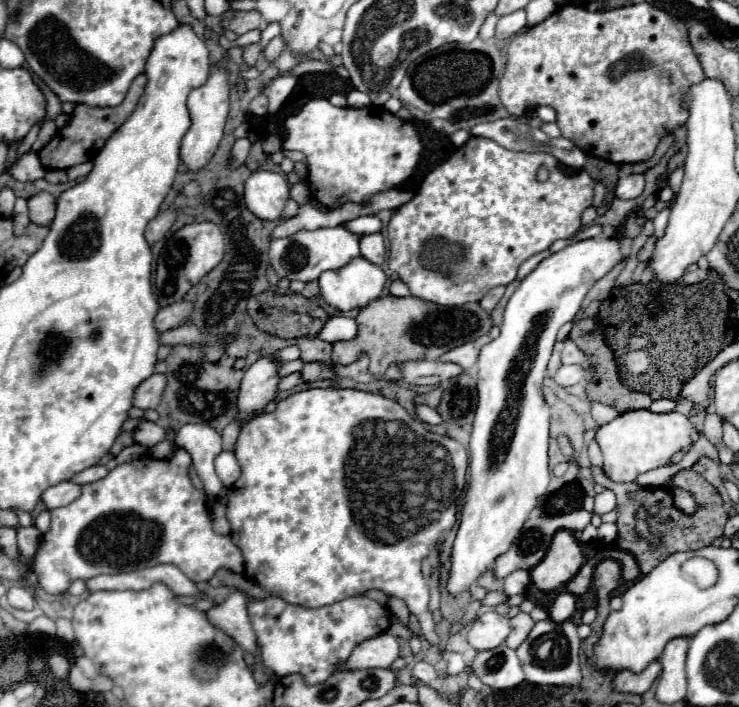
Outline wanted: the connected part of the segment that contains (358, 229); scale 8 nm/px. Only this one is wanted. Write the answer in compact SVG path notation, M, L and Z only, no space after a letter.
M368 214L368 216L358 216L356 220L348 222L346 226L348 226L354 234L364 236L364 234L374 234L374 232L380 232L382 222L380 222L380 218L378 218L376 214Z

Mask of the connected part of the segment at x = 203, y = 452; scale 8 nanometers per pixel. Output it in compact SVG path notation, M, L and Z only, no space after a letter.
M184 424L176 432L176 446L188 448L198 478L210 498L216 498L222 490L222 482L214 470L214 460L222 452L221 435L208 424Z

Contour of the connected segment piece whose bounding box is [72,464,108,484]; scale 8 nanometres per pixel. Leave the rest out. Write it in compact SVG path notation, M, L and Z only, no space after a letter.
M96 464L96 466L92 466L92 468L86 468L86 470L78 472L78 474L74 474L74 476L72 476L72 482L76 482L76 484L88 484L88 482L96 482L96 480L100 480L100 478L102 478L106 472L108 472L108 470L106 470L104 466Z

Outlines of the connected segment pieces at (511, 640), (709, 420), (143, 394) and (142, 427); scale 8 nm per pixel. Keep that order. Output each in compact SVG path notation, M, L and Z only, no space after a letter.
M520 612L518 616L514 616L510 620L510 628L512 628L512 632L510 632L508 640L506 640L506 646L508 648L518 648L528 638L530 630L534 628L534 622L532 622L532 618L528 614Z
M708 414L706 416L706 422L704 422L704 430L706 438L714 444L714 446L720 446L722 444L722 420L716 416L716 414Z
M152 374L146 378L136 390L134 390L134 406L146 410L146 408L156 408L160 402L160 396L164 392L164 374Z
M142 420L142 422L138 424L138 428L132 432L132 438L134 438L134 442L138 442L138 444L154 446L154 444L158 444L158 442L164 440L164 434L166 434L164 428L160 428L158 424L148 422L148 420Z

